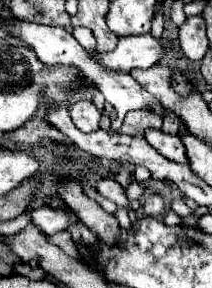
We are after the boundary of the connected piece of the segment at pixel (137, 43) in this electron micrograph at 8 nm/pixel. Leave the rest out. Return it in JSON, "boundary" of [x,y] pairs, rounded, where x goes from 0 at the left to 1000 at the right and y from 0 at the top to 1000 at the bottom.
{"boundary":[[[679,118],[679,125],[575,132],[538,181],[462,188],[443,174],[425,188],[462,208],[462,222],[509,229],[509,243],[613,250],[613,243],[726,229],[755,208],[774,167],[783,167],[783,153],[764,139],[717,132],[717,118]]]}

